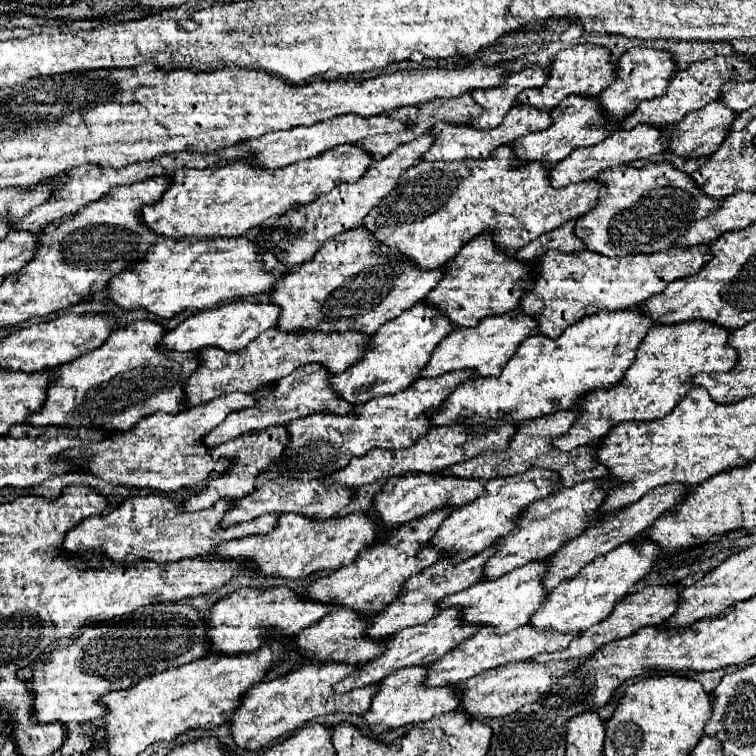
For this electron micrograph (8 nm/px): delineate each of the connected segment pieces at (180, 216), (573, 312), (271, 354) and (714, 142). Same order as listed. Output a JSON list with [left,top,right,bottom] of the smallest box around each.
[[141,144,375,238],[519,246,709,338],[185,328,371,406],[663,100,735,156]]

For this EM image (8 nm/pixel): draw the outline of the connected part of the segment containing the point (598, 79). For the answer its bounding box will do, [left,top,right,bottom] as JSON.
[517,44,615,110]

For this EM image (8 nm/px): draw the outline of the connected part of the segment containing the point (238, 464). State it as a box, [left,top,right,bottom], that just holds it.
[185,426,287,512]

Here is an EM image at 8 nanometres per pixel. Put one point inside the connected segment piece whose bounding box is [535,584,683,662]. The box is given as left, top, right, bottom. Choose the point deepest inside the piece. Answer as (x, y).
(654, 605)

